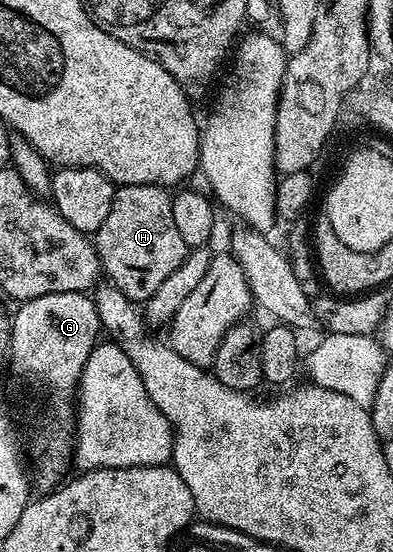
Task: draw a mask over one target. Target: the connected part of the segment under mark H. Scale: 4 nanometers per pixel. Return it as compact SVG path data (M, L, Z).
M117 186L111 212L107 212L107 220L97 229L95 245L102 271L115 289L132 302L144 303L183 264L187 247L171 216L172 203L173 194L163 186Z

